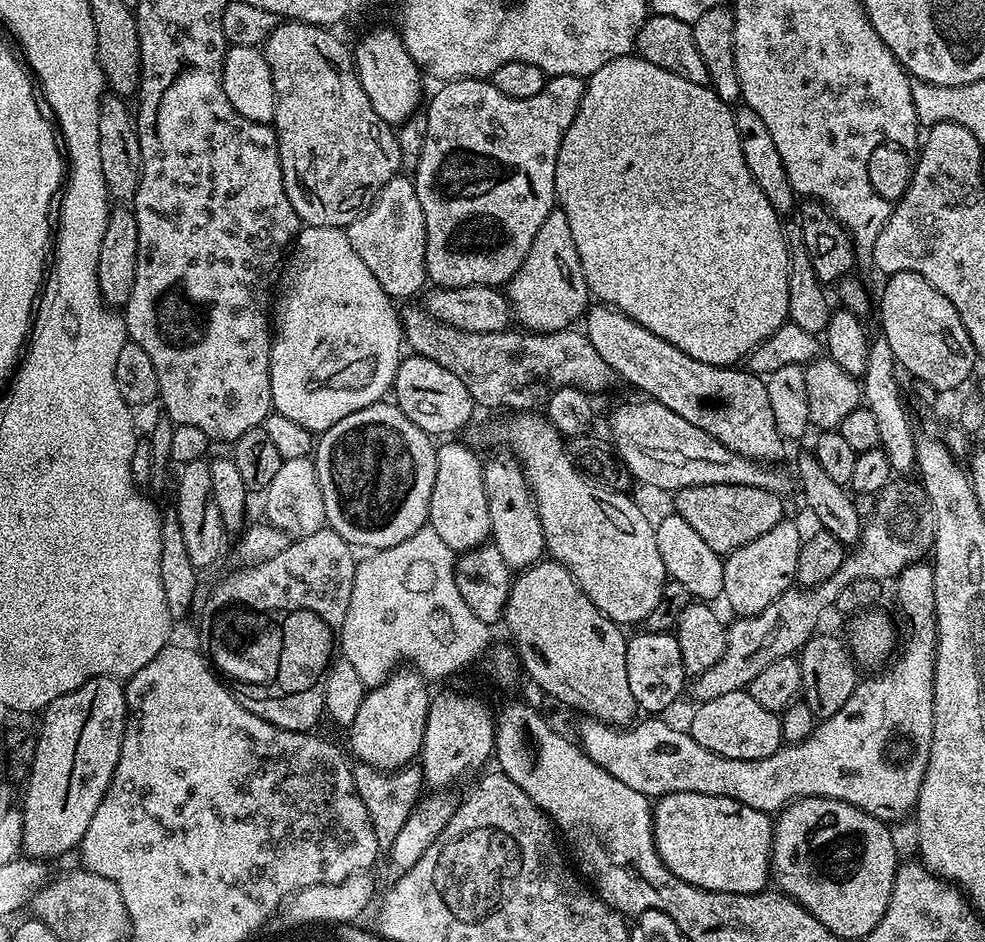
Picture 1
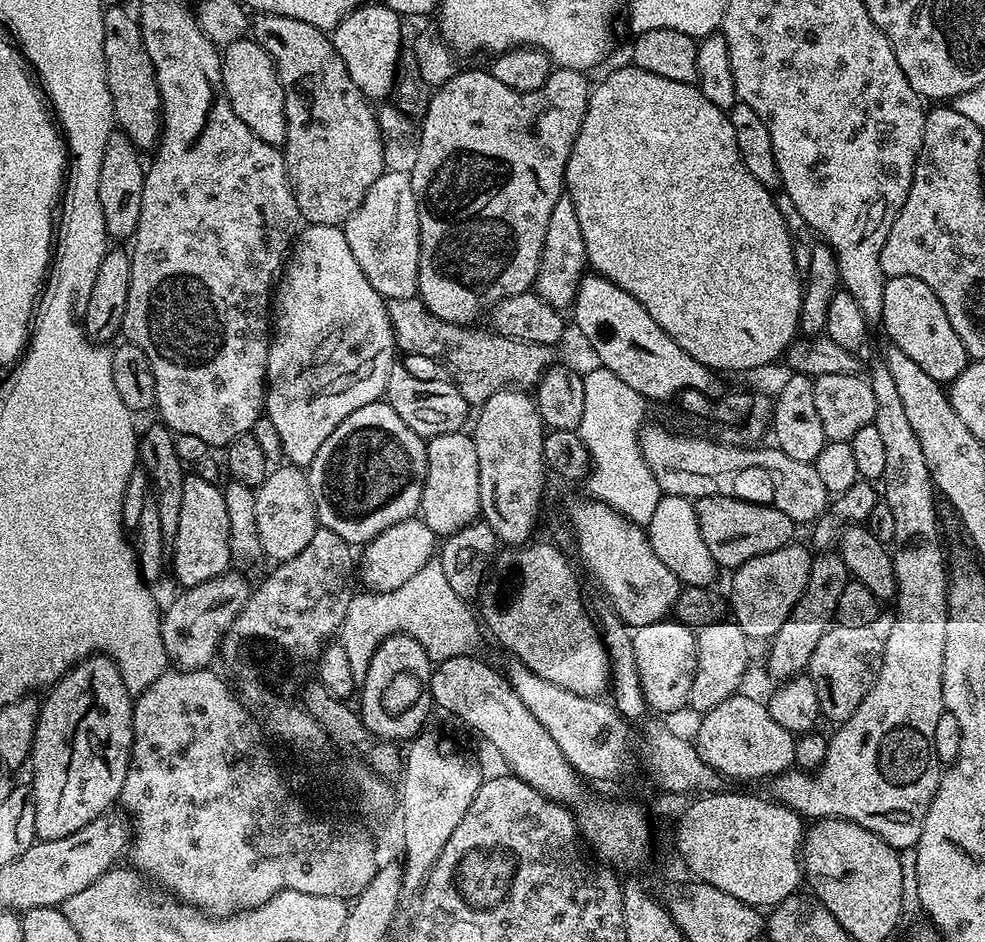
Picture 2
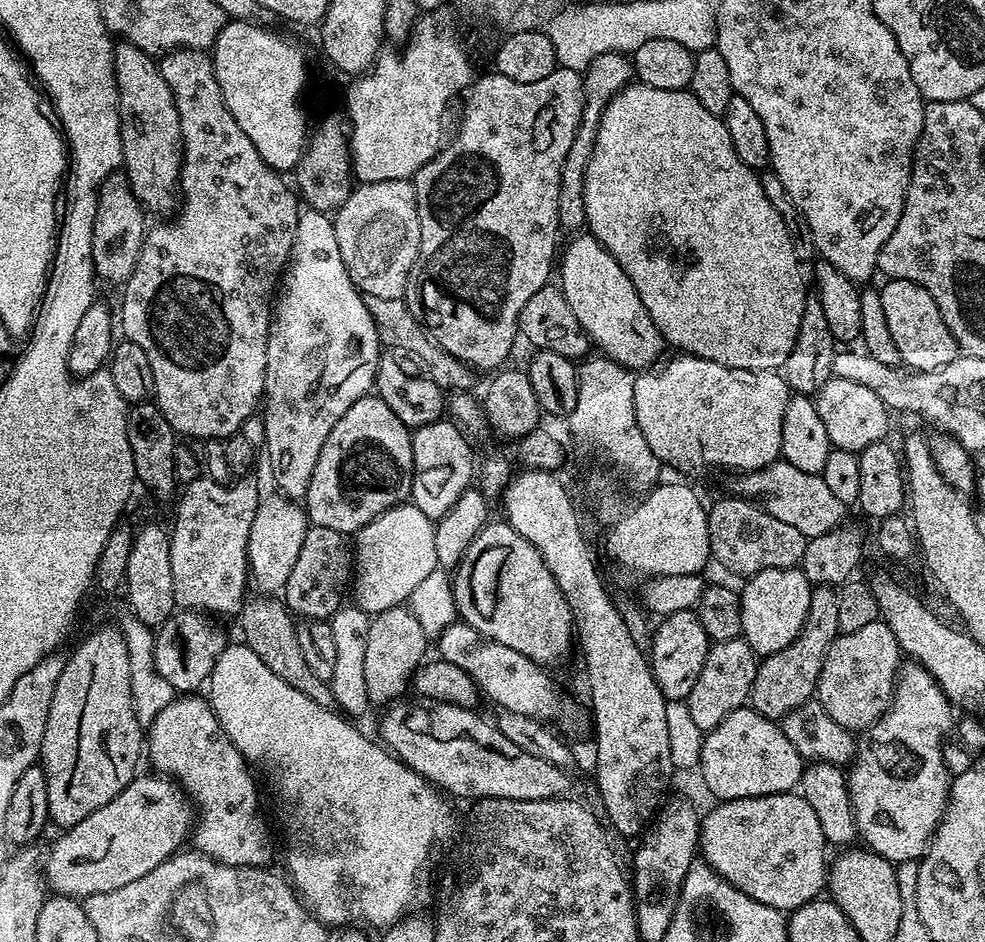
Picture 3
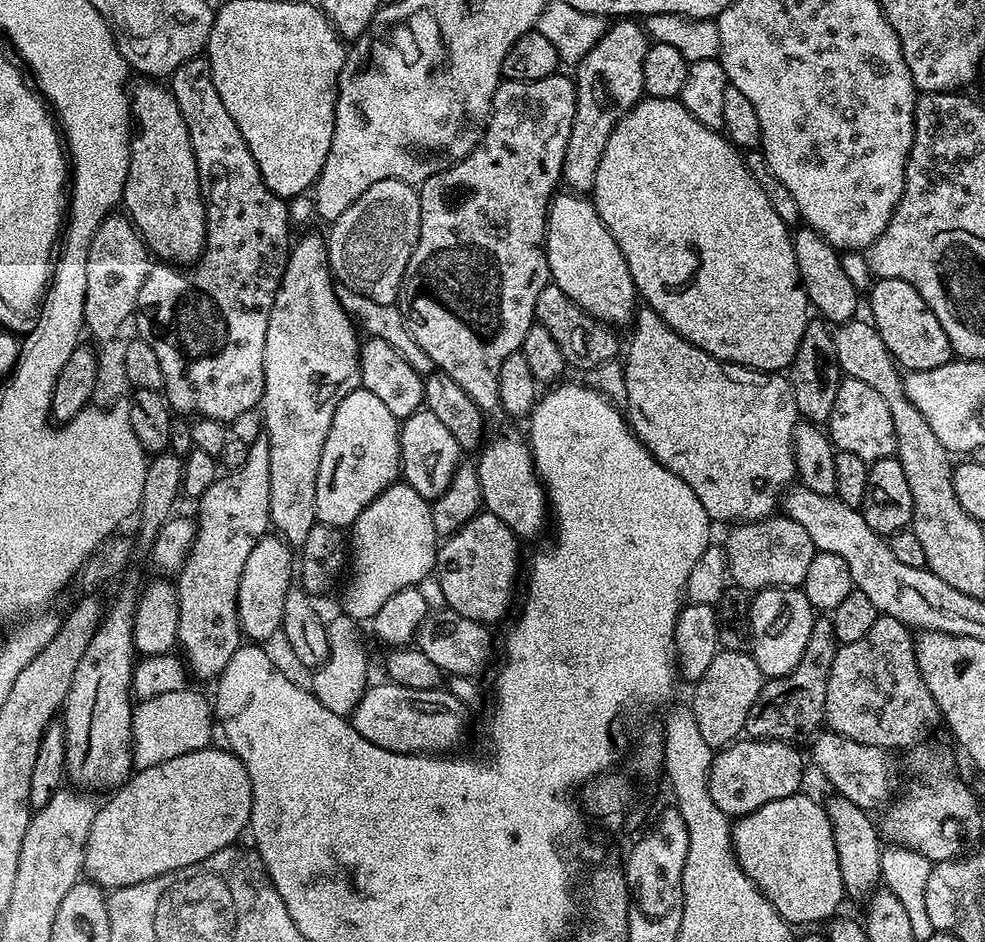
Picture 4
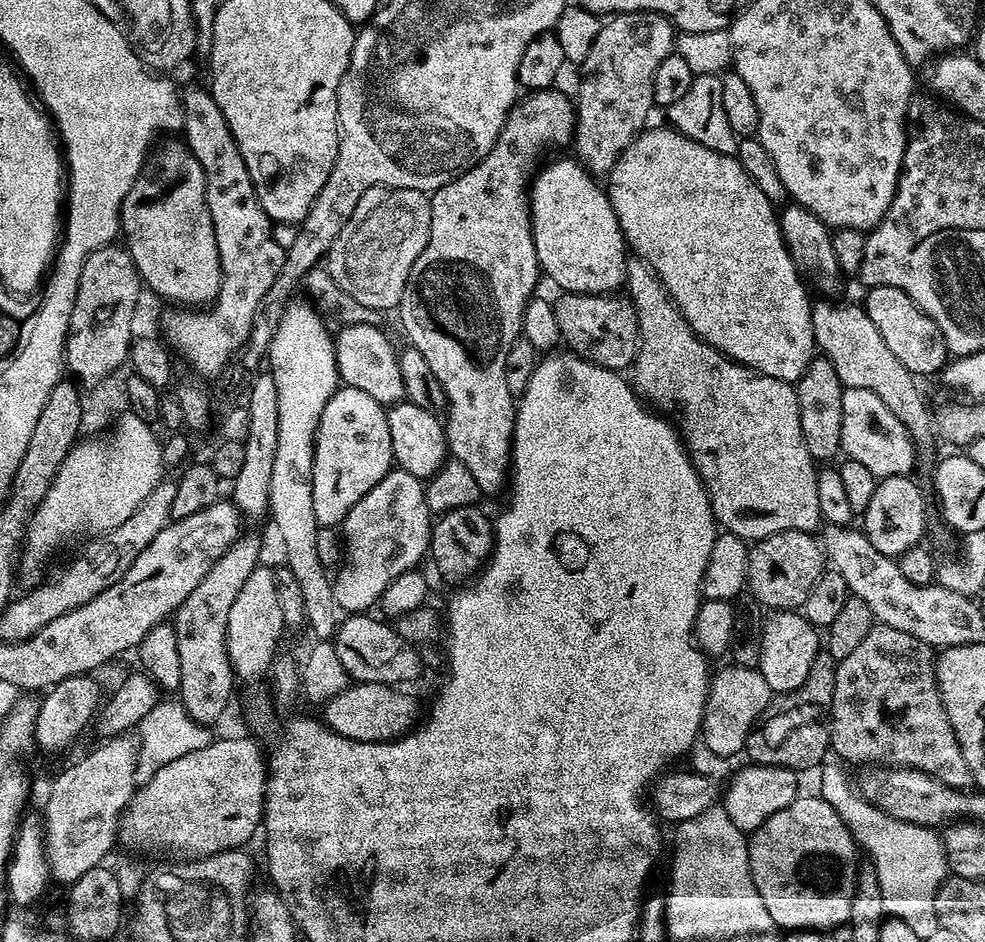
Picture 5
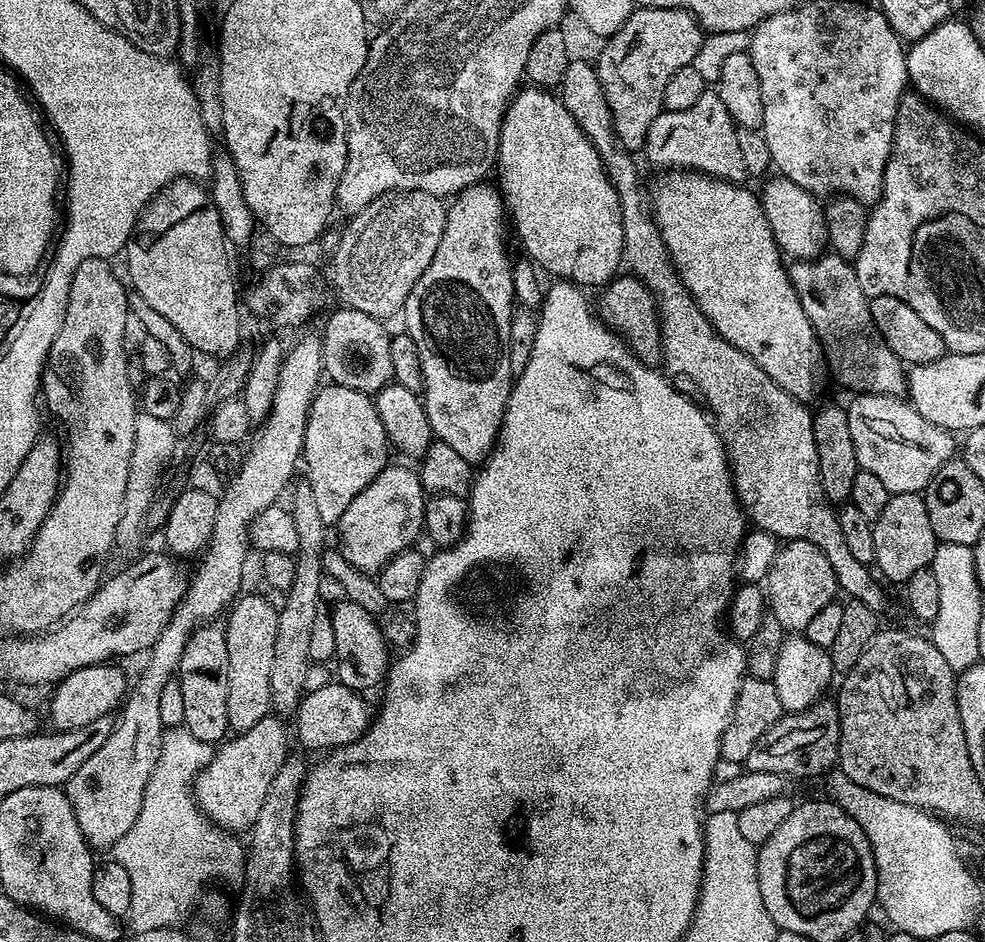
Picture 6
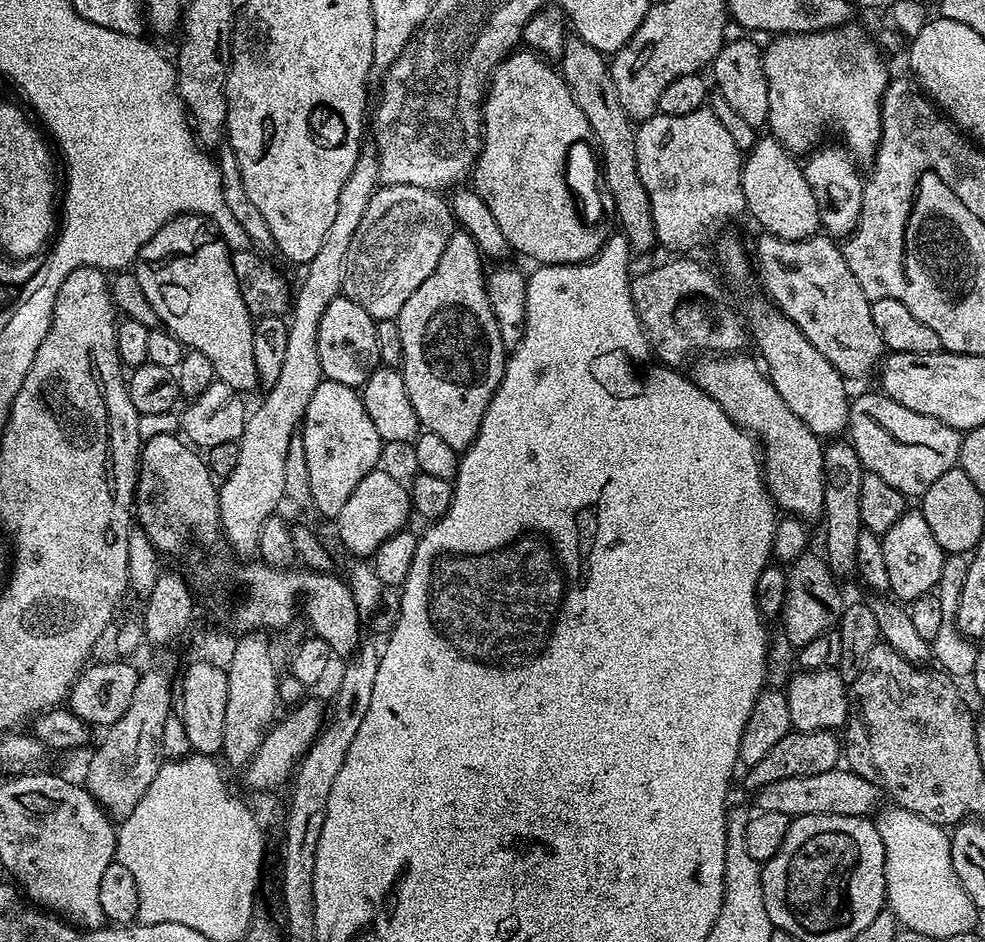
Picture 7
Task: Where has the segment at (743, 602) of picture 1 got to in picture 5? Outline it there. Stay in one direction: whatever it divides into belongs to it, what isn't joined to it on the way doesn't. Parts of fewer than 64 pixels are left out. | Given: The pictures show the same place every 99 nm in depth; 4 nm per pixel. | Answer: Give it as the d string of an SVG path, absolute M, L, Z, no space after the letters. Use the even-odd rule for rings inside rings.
M796 610L773 611L763 621L759 631L759 670L762 678L766 678L766 686L770 686L773 694L798 690L798 686L806 682L806 674L810 674L810 665L814 663L814 658L822 650L821 633Z

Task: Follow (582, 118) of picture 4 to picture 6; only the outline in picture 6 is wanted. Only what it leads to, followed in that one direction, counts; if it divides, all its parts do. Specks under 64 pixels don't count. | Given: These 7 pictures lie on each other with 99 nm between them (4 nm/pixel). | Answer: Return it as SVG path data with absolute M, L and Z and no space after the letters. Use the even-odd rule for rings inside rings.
M637 7L626 18L626 22L612 36L607 37L603 41L604 49L600 52L600 57L594 60L594 67L598 74L598 82L602 82L602 94L606 96L606 102L610 106L610 114L612 115L612 125L616 131L616 140L620 143L621 148L629 150L643 149L644 139L648 136L650 130L650 122L654 122L654 118L658 118L658 114L664 111L664 91L666 90L666 82L670 82L670 78L674 78L674 74L678 74L678 70L689 67L694 58L694 54L698 54L698 50L702 46L705 33L702 31L699 22L684 8L645 8Z

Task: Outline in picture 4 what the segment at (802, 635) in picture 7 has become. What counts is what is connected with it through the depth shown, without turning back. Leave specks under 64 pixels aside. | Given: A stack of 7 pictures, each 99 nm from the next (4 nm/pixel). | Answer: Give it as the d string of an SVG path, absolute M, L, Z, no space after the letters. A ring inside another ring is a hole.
M773 514L764 520L750 520L737 523L728 532L728 541L722 544L728 555L728 571L730 580L737 588L743 588L749 594L762 591L763 588L800 588L806 578L806 569L816 557L814 542L810 542L810 534L806 529L798 526L790 517L783 514Z

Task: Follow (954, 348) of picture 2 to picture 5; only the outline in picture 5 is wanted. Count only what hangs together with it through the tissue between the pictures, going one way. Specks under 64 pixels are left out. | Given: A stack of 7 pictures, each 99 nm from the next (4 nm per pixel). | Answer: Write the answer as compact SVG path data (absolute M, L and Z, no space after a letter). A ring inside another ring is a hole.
M878 286L867 289L863 293L862 307L865 314L874 322L878 334L886 342L886 347L898 357L898 362L906 366L913 376L925 378L941 371L944 365L949 363L950 353L946 342L942 338L942 330L933 320L926 315L902 290L894 290L894 286Z

